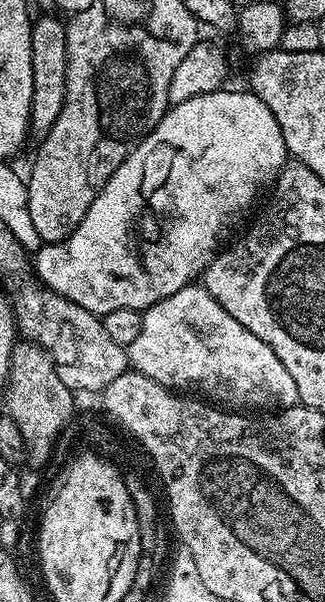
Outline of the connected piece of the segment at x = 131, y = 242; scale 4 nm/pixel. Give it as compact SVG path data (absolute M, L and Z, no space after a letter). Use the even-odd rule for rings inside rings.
M229 91L199 94L195 98L187 98L187 102L172 105L165 113L165 117L155 126L155 130L151 130L151 134L147 134L147 138L141 141L141 145L122 162L119 170L115 170L115 174L111 174L111 178L105 183L103 190L99 190L95 202L91 202L91 210L87 210L87 214L83 214L83 222L79 222L79 226L75 226L72 234L65 240L60 240L58 244L42 243L41 247L36 249L31 260L31 268L37 279L46 288L75 302L75 306L83 306L83 310L91 310L102 317L111 310L141 312L163 298L171 298L171 294L183 290L187 285L194 283L195 278L204 273L207 265L221 251L223 247L221 239L232 230L233 223L252 206L257 191L265 187L268 189L287 163L283 134L279 130L279 122L275 122L275 114L271 114L271 110L267 110L265 103L258 96L254 96L252 91Z

